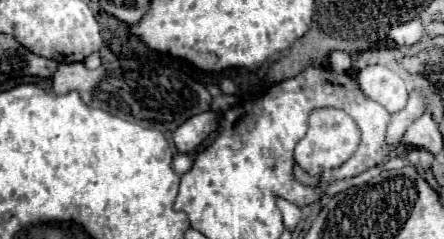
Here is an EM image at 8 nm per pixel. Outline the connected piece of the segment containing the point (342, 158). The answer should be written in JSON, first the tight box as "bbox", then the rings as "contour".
{"bbox":[294,108,360,176],"contour":[[[320,108],[310,114],[310,128],[306,136],[298,142],[294,150],[294,158],[304,172],[316,176],[326,168],[336,168],[344,164],[356,152],[358,144],[360,144],[360,130],[346,112],[336,108]]]}

